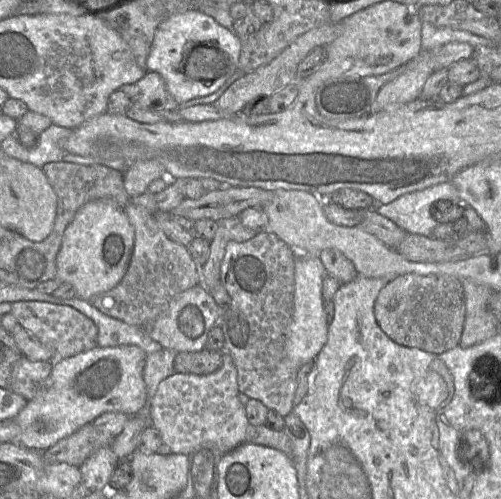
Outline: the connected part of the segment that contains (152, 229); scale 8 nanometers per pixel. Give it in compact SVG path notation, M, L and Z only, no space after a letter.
M131 200L124 211L134 229L134 247L127 272L117 286L87 302L105 315L146 329L166 311L176 295L200 284L198 266L188 248L171 241L145 207Z

